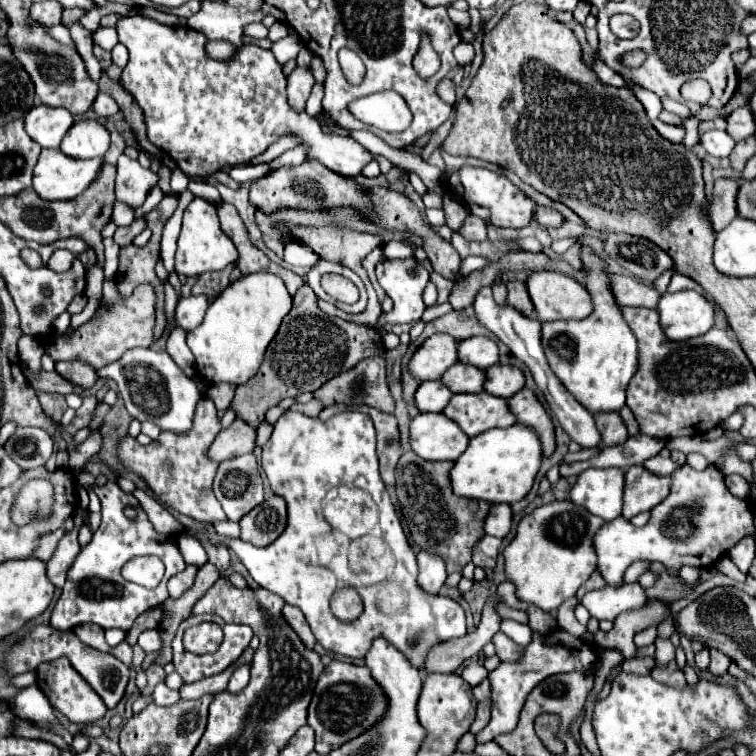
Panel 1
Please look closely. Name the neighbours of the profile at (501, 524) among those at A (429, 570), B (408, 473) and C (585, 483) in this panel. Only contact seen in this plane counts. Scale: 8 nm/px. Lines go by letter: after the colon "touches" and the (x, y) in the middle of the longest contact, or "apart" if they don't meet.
A: apart
B: touches (486, 519)
C: apart

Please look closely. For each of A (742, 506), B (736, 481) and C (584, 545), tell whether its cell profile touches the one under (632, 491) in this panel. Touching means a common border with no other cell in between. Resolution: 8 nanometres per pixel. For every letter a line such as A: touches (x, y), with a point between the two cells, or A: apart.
A: touches (667, 494)
B: apart
C: apart

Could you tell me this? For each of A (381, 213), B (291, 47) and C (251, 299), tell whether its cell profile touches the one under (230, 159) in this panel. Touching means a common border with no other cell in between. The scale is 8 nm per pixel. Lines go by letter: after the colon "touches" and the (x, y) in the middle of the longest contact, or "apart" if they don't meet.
A: touches (329, 168)
B: touches (275, 58)
C: apart

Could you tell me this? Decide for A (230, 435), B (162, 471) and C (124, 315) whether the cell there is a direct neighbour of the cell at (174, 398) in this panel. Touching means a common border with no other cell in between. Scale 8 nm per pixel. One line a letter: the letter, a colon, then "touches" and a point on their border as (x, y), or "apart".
A: apart
B: touches (191, 424)
C: touches (128, 349)

